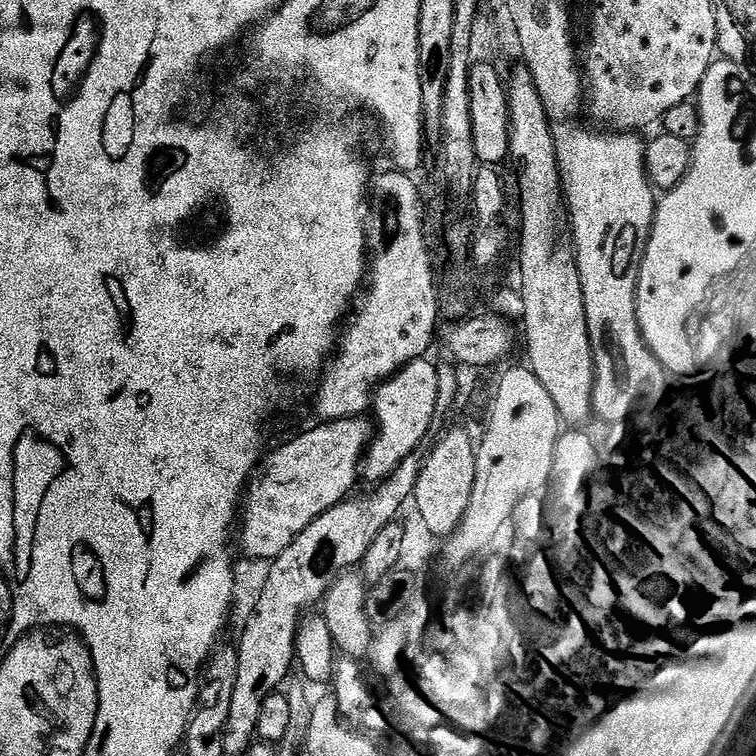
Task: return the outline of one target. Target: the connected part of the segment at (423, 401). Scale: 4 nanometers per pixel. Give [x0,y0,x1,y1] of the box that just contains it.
[362,358,438,482]

